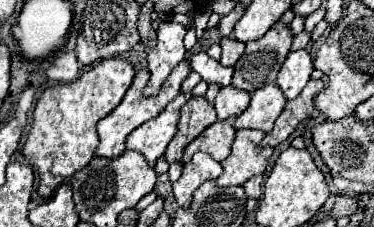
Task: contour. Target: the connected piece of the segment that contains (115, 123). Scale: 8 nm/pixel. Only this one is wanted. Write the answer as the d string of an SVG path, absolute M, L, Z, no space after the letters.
M184 59L182 63L179 63L174 68L168 79L165 81L162 87L162 93L158 93L158 95L154 95L154 97L144 97L144 95L142 95L146 83L148 83L148 79L150 79L150 71L148 71L148 69L138 71L136 77L134 77L134 83L132 83L132 87L126 91L122 103L120 103L108 117L104 117L104 119L98 123L100 145L98 145L98 149L96 149L96 155L100 155L100 157L118 157L118 155L126 149L126 137L128 137L138 125L142 125L144 121L154 119L156 115L160 115L160 113L164 111L164 107L166 107L170 101L176 99L176 95L181 92L182 81L190 75L190 71L192 71L190 61Z

